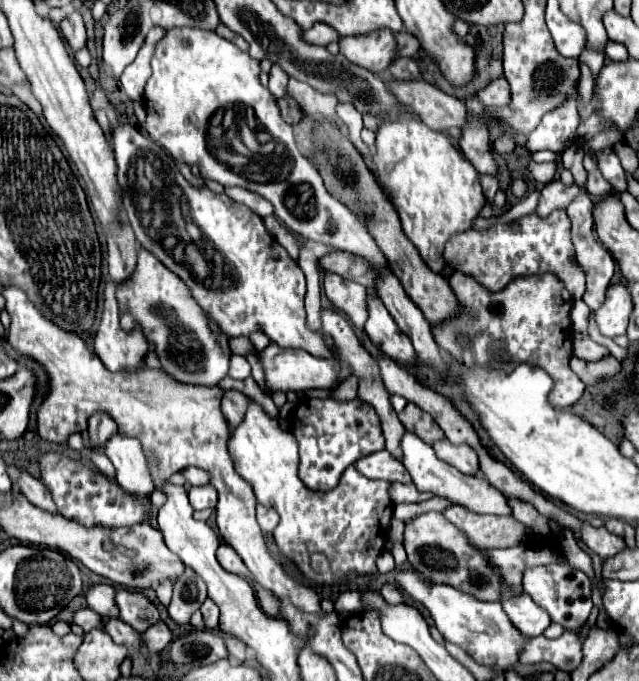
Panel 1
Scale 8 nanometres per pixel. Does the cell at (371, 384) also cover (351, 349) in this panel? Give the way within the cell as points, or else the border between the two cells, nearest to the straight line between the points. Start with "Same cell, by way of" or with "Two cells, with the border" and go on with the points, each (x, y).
Same cell, by way of (360, 367)

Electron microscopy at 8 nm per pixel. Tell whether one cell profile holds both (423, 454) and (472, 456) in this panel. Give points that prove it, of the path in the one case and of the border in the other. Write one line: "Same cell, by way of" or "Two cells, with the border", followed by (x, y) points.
Two cells, with the border (432, 444), (437, 456), (442, 461), (449, 463), (452, 467), (466, 475), (475, 476)

